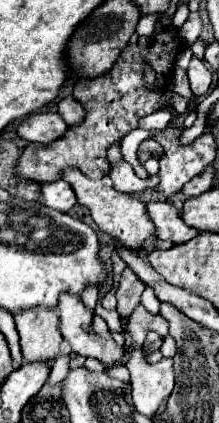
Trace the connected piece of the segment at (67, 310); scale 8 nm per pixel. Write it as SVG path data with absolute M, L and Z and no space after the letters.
M62 294L58 310L60 310L62 338L72 346L76 354L94 356L104 364L112 364L122 358L124 354L122 348L118 348L114 342L102 342L98 336L94 336L90 328L92 312L82 304L78 296Z

